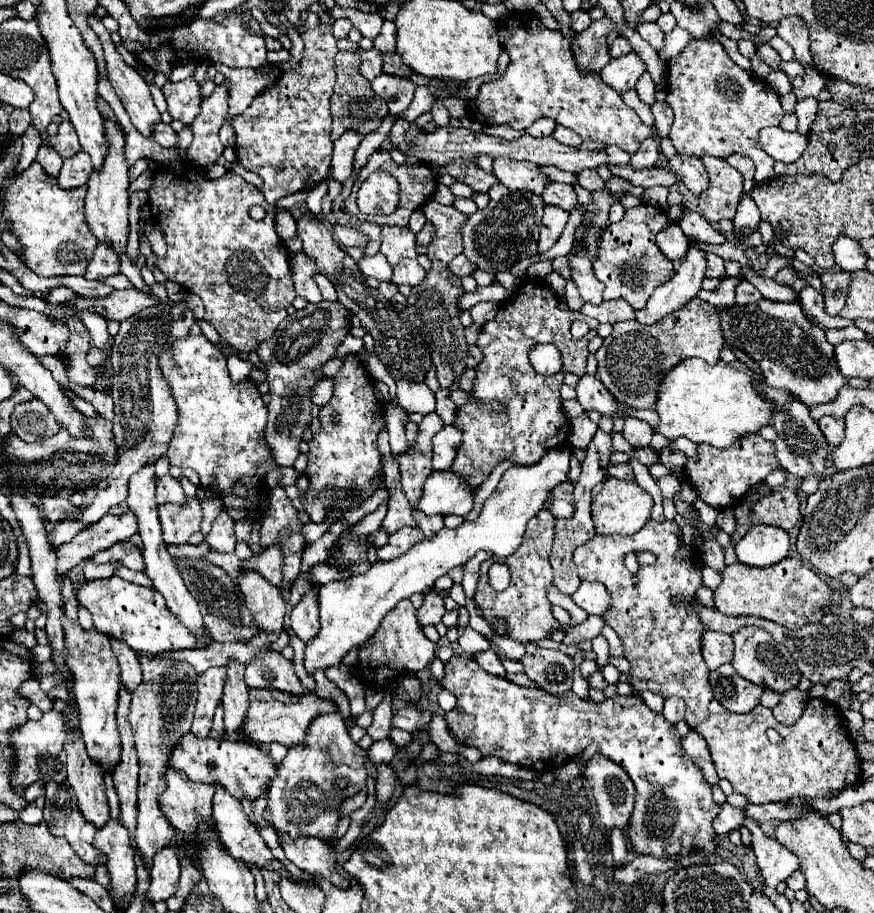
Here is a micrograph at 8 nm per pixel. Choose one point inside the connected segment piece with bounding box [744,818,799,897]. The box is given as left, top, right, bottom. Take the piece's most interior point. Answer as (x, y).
(776, 863)

